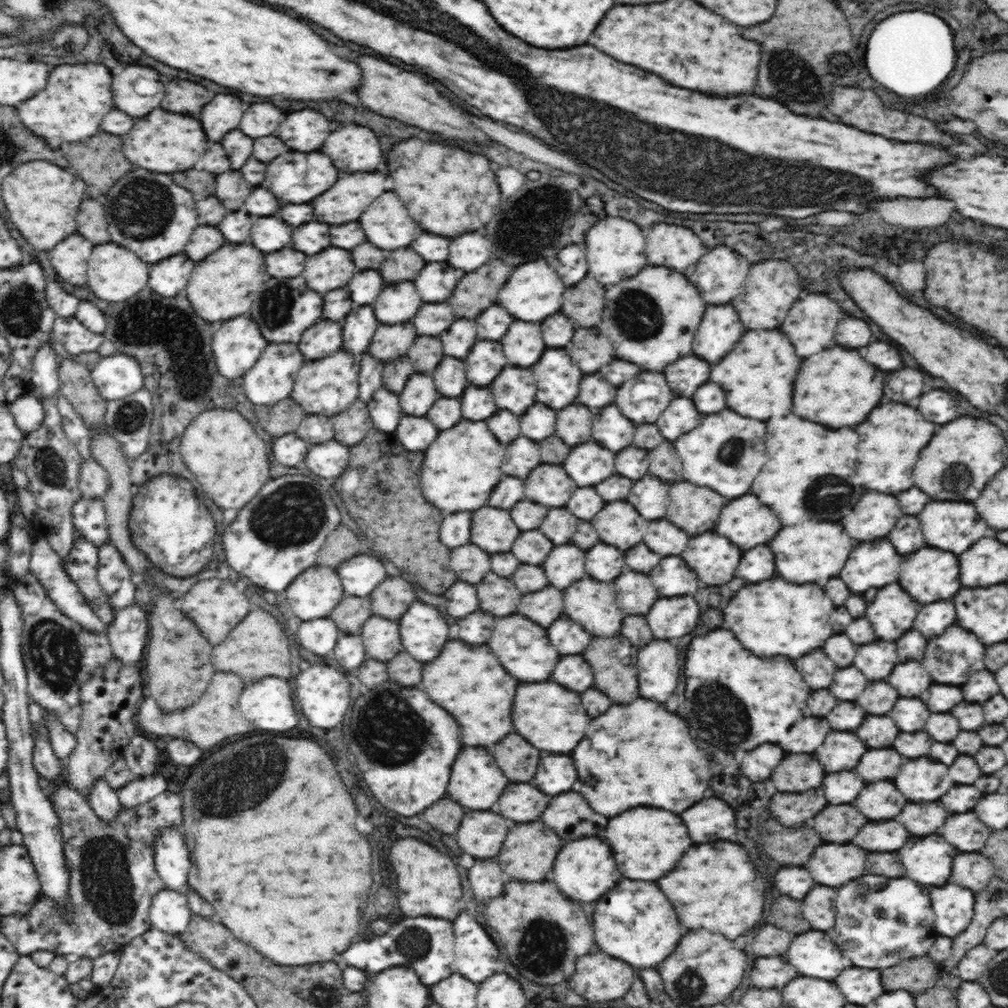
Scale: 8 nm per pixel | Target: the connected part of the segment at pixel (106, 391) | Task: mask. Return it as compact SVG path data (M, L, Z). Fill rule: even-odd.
M124 354L106 356L90 371L93 386L104 401L118 400L144 388L138 362Z

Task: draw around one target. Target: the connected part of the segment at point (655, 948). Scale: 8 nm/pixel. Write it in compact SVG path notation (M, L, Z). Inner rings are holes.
M622 878L604 898L598 900L592 928L602 952L624 960L634 968L660 966L682 938L678 916L660 888L650 882L632 882L628 878Z

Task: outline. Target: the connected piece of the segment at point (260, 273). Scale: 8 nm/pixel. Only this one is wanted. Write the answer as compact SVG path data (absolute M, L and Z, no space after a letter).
M226 244L196 264L186 286L186 296L194 312L206 322L230 320L250 310L252 296L262 290L266 280L270 280L270 276L266 274L264 254L258 248L250 244Z

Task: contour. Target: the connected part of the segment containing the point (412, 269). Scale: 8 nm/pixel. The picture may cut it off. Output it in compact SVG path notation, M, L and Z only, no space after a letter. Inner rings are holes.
M392 250L380 264L380 274L390 282L414 280L424 268L424 260L414 250Z

